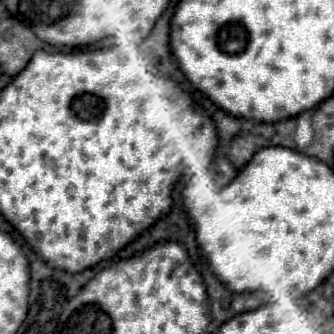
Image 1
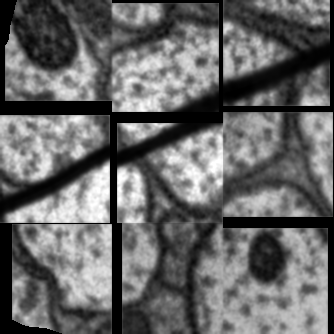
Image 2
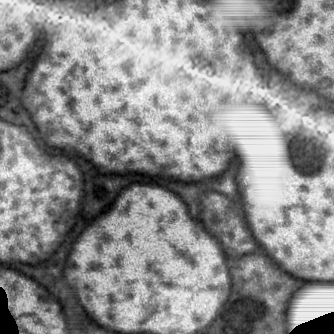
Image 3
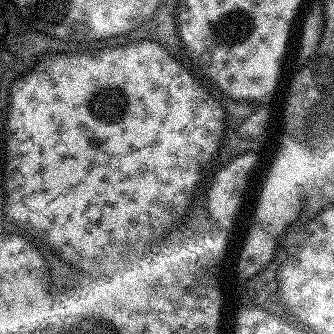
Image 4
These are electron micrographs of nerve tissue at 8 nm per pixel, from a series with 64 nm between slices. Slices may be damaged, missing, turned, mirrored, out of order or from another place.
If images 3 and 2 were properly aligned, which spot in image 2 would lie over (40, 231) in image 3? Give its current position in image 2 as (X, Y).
(38, 162)

